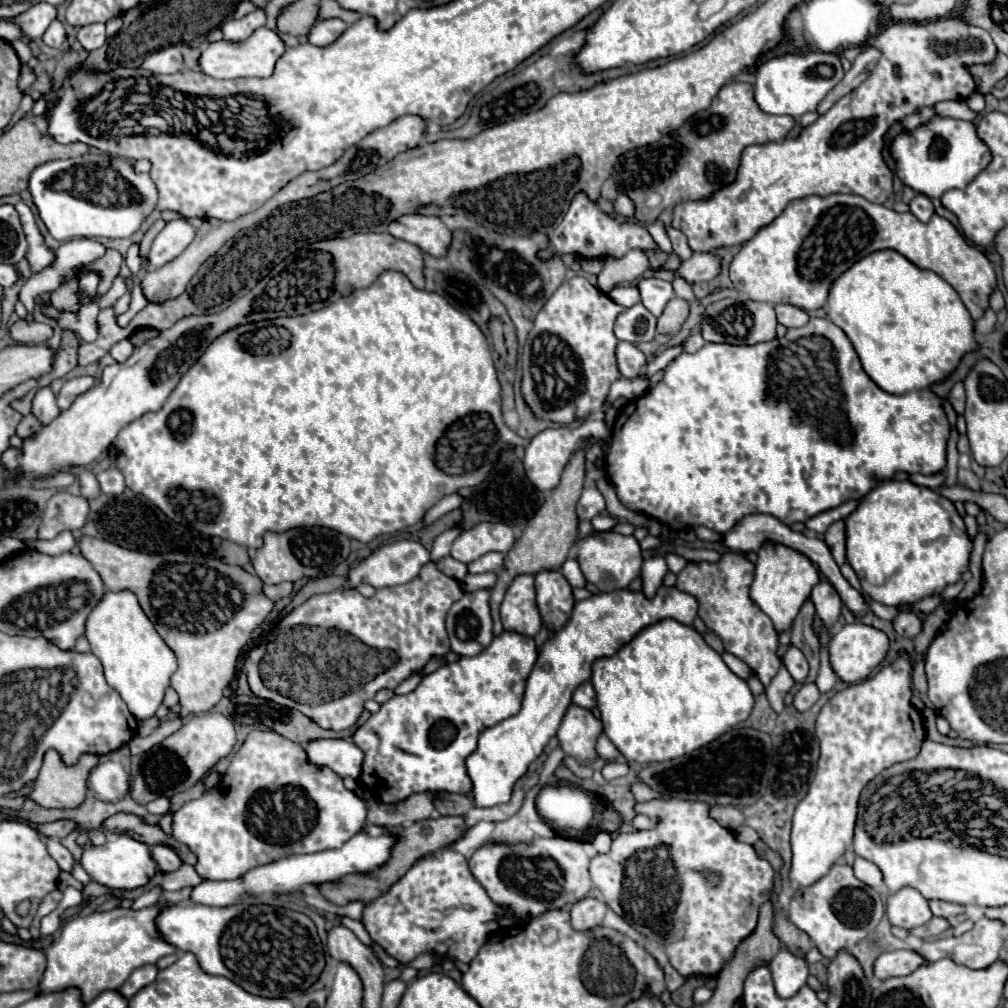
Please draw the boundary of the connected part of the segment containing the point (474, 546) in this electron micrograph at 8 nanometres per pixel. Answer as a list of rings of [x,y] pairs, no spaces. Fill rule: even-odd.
[[[481,522],[465,530],[451,548],[451,556],[465,564],[481,558],[487,552],[507,552],[515,542],[513,528],[503,522]]]

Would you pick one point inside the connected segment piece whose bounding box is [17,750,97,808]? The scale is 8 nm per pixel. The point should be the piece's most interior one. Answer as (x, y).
(58, 786)

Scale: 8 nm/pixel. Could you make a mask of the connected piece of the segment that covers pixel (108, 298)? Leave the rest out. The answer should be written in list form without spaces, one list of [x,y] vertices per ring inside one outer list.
[[[117,280],[117,284],[113,284],[111,286],[111,290],[99,300],[99,308],[109,308],[109,306],[113,306],[123,294],[127,292],[127,288],[125,288],[125,284],[121,282],[121,280]]]

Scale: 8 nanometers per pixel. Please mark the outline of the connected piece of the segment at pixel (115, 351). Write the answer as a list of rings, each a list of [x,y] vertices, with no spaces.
[[[121,340],[119,344],[115,344],[115,346],[111,348],[111,356],[113,356],[117,362],[125,362],[125,360],[133,354],[133,350],[135,350],[135,346],[133,346],[129,340]]]

